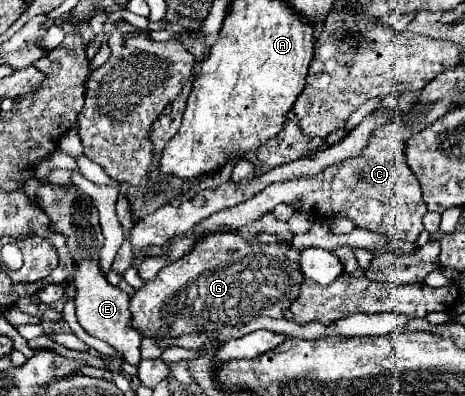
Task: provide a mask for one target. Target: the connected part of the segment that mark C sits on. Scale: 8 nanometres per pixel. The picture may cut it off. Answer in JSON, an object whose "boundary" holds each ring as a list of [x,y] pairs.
{"boundary":[[[396,120],[384,128],[378,128],[372,134],[370,144],[366,146],[362,156],[350,158],[346,162],[338,162],[338,164],[326,168],[322,174],[316,174],[310,178],[294,178],[294,180],[270,184],[254,198],[250,198],[238,206],[220,210],[218,214],[206,218],[206,222],[200,222],[196,226],[196,230],[190,230],[182,236],[176,234],[170,240],[170,254],[146,258],[138,266],[140,278],[142,280],[154,278],[154,274],[158,274],[158,270],[162,266],[166,266],[166,262],[170,262],[170,258],[180,258],[182,254],[186,254],[186,250],[190,250],[190,242],[194,242],[194,238],[198,238],[198,234],[210,234],[210,230],[222,230],[222,228],[236,230],[236,228],[248,226],[250,222],[254,222],[258,216],[272,210],[280,202],[302,200],[304,202],[302,210],[318,212],[324,216],[346,216],[352,222],[356,222],[356,226],[368,228],[378,234],[390,234],[398,240],[414,242],[418,238],[418,234],[424,230],[422,216],[426,214],[426,206],[422,200],[420,184],[418,184],[416,176],[412,174],[412,170],[408,168],[406,156],[404,156],[404,142],[408,140],[410,130],[414,130],[414,126],[404,128],[402,122]]]}

